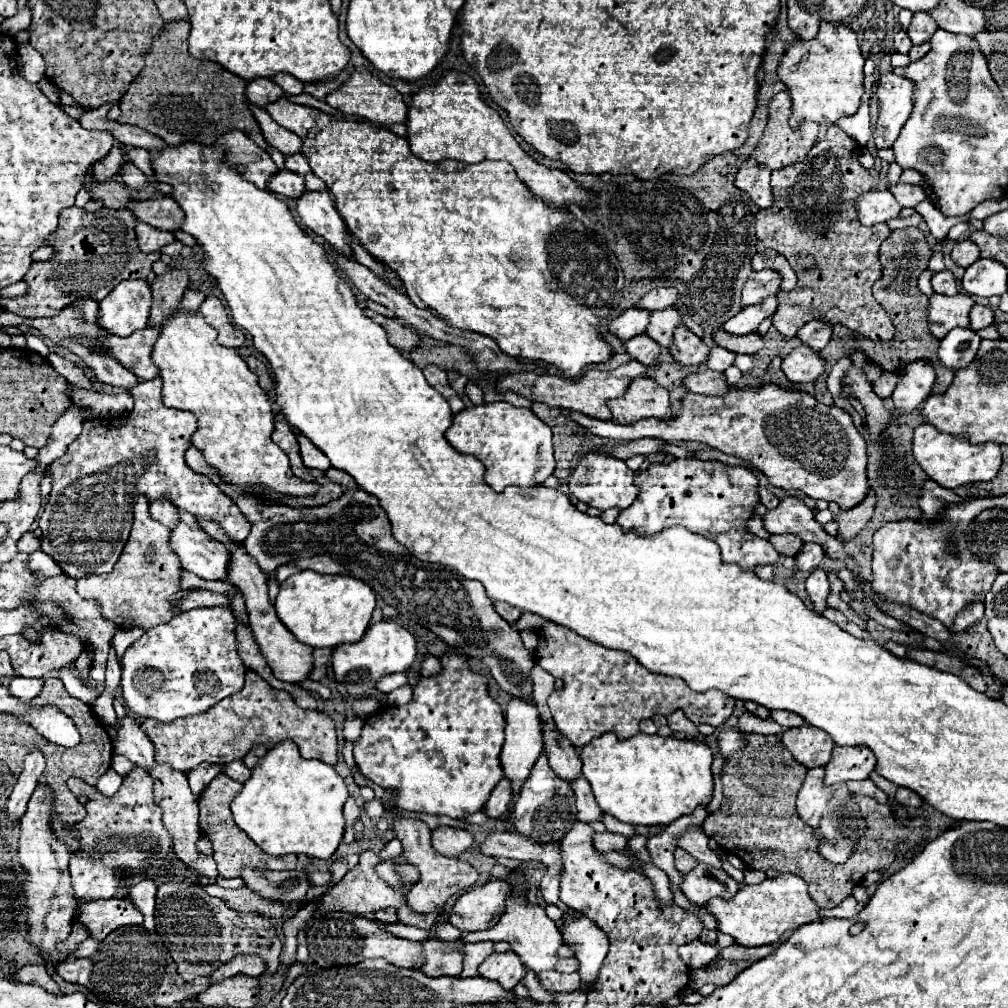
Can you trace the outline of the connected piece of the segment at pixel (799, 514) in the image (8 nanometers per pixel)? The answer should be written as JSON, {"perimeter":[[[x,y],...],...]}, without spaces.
{"perimeter":[[[788,496],[778,504],[776,510],[770,510],[766,516],[762,516],[762,520],[764,528],[770,534],[796,534],[804,542],[818,542],[824,546],[828,556],[842,558],[846,560],[848,570],[856,570],[856,564],[846,556],[842,542],[822,530],[822,526],[814,520],[814,514],[804,504],[804,500]]]}

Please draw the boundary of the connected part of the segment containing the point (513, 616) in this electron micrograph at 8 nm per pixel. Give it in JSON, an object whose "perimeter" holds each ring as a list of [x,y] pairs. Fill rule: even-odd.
{"perimeter":[[[494,602],[494,608],[498,614],[502,614],[504,620],[508,620],[512,626],[518,622],[518,618],[522,616],[522,612],[510,604],[504,604],[504,602]]]}

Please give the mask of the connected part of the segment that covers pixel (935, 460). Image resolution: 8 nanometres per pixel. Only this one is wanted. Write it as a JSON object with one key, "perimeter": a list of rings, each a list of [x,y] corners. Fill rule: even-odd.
{"perimeter":[[[920,424],[914,430],[914,440],[912,440],[912,454],[916,458],[916,462],[924,468],[924,472],[938,482],[944,488],[958,488],[970,482],[986,482],[992,480],[1000,466],[1002,466],[1002,452],[998,444],[982,444],[982,446],[972,446],[966,440],[960,440],[956,436],[944,434],[940,430],[936,430],[932,424]]]}

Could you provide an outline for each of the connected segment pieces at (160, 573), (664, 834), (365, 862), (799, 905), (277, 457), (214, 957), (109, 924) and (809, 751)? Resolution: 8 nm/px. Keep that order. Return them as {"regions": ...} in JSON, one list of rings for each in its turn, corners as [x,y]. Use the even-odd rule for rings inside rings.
{"regions":[[[[138,496],[134,504],[134,526],[130,538],[110,574],[88,574],[76,580],[78,594],[82,598],[96,600],[106,620],[112,620],[118,628],[154,628],[170,622],[180,614],[180,598],[188,592],[180,584],[182,564],[178,554],[170,548],[170,530],[150,518],[148,502]]],[[[700,804],[692,814],[680,816],[678,820],[674,820],[674,824],[668,824],[662,832],[648,838],[646,848],[652,856],[652,864],[662,868],[668,874],[672,888],[680,888],[680,884],[682,884],[682,874],[674,866],[674,850],[678,848],[678,838],[684,832],[688,832],[688,828],[690,830],[700,828],[706,816],[708,816],[708,806]]],[[[362,852],[360,854],[360,862],[330,890],[322,896],[320,900],[320,908],[318,912],[328,912],[328,910],[346,910],[346,912],[358,912],[358,914],[372,914],[376,910],[382,910],[382,908],[396,908],[398,912],[398,920],[402,924],[408,924],[408,926],[418,926],[418,928],[424,928],[424,930],[430,930],[432,924],[436,922],[436,916],[442,912],[442,908],[438,908],[436,912],[432,914],[416,914],[412,912],[406,904],[404,904],[404,898],[402,898],[402,892],[396,892],[394,888],[390,888],[388,884],[384,884],[384,880],[380,880],[376,874],[374,874],[374,866],[378,864],[378,854],[376,852]]],[[[780,874],[776,878],[766,878],[762,884],[756,886],[742,884],[734,898],[716,898],[712,900],[712,904],[708,904],[708,910],[718,918],[718,930],[730,934],[742,946],[774,944],[786,930],[794,930],[804,924],[822,920],[820,908],[808,894],[808,884],[796,874]]],[[[178,310],[174,318],[162,324],[152,362],[160,368],[164,380],[162,402],[196,416],[198,428],[192,434],[192,444],[204,454],[208,466],[218,472],[222,482],[230,482],[262,506],[276,502],[262,492],[254,492],[254,488],[274,490],[282,496],[314,496],[320,490],[320,484],[294,476],[288,456],[272,442],[276,414],[272,412],[268,394],[260,388],[256,374],[248,370],[236,350],[216,342],[216,330],[204,322],[200,312],[190,314]]],[[[168,876],[166,882],[158,886],[154,920],[156,932],[186,982],[198,976],[210,976],[220,964],[232,960],[232,956],[240,952],[262,956],[268,964],[268,974],[274,974],[280,966],[280,952],[284,944],[272,922],[266,916],[234,912],[220,898],[208,896],[204,886],[198,882]]],[[[130,898],[92,900],[88,904],[80,904],[74,918],[82,924],[88,924],[92,938],[96,940],[104,940],[112,930],[120,926],[140,926],[144,922],[144,914],[134,906]]],[[[810,724],[786,730],[782,734],[782,744],[806,768],[826,766],[834,748],[832,740],[828,740],[824,732],[820,732],[818,728],[812,728]]]]}

